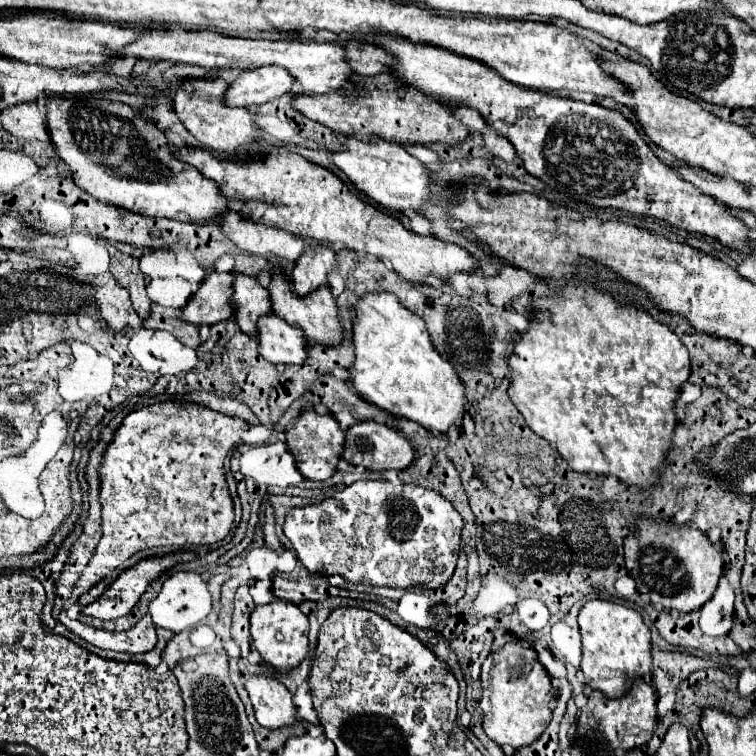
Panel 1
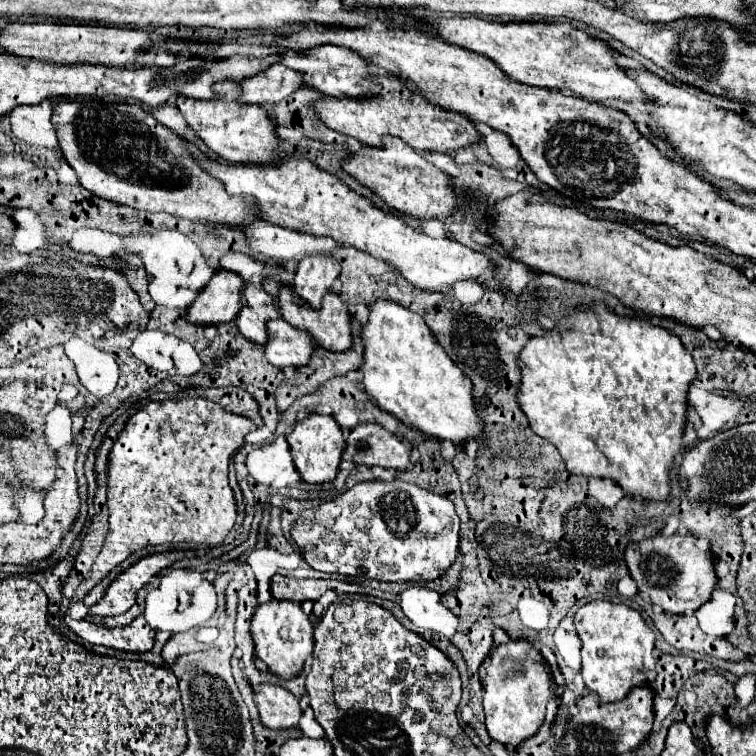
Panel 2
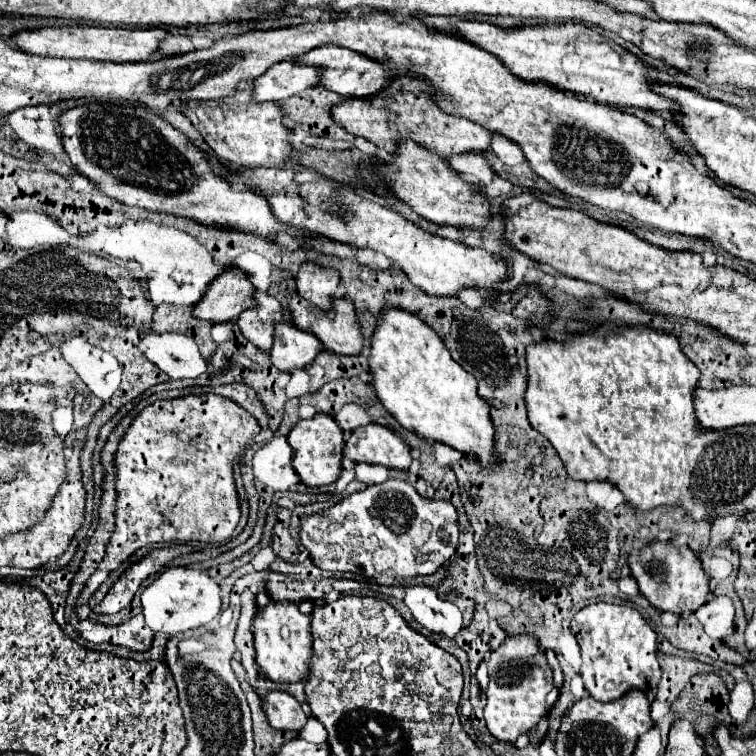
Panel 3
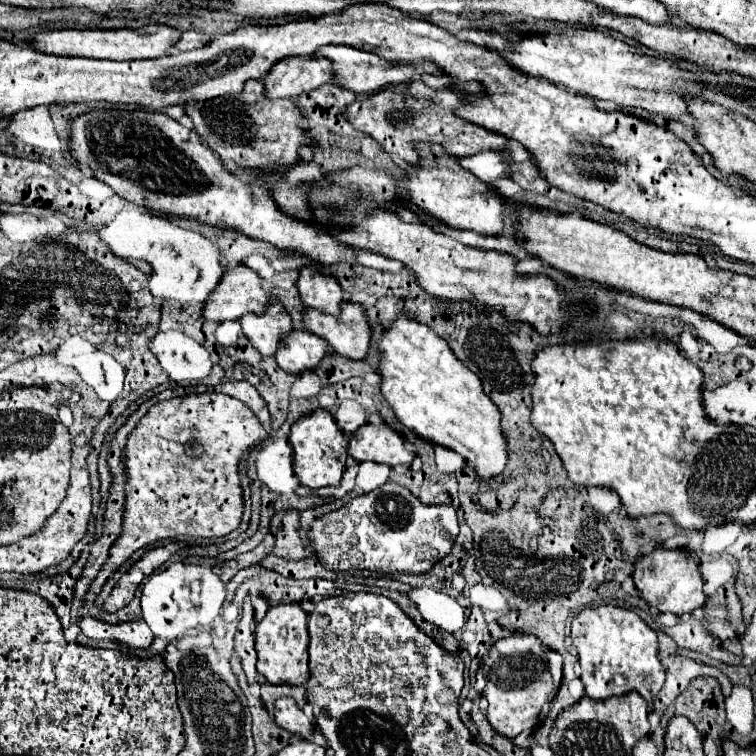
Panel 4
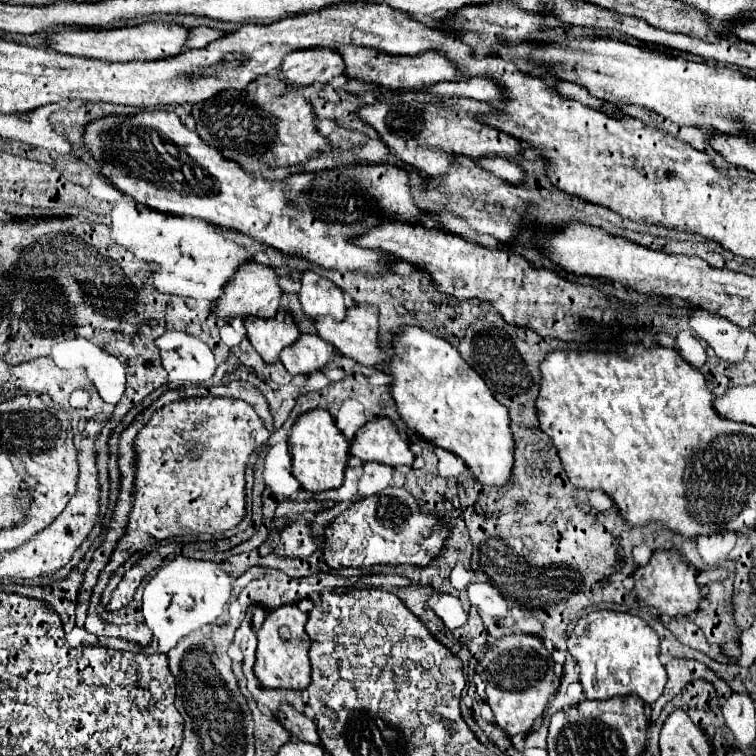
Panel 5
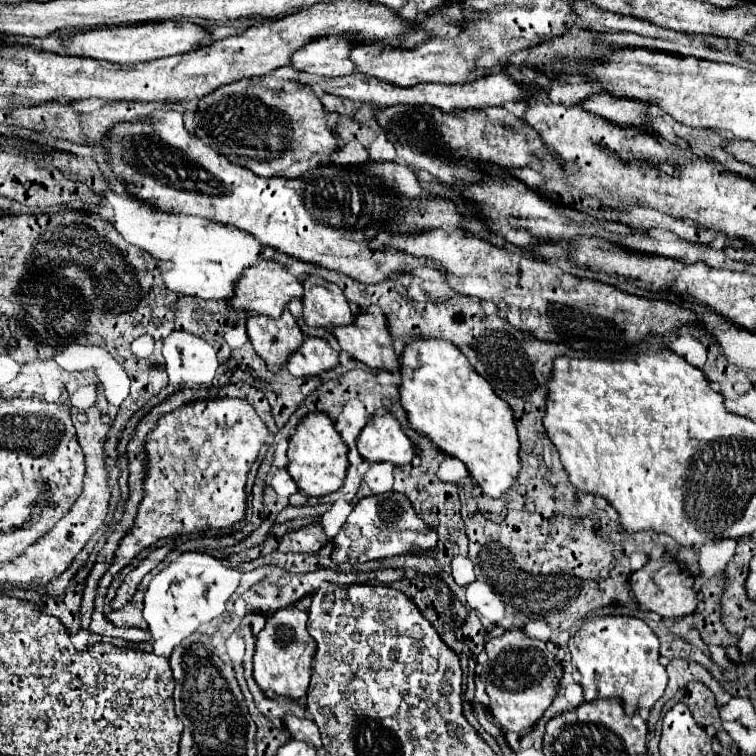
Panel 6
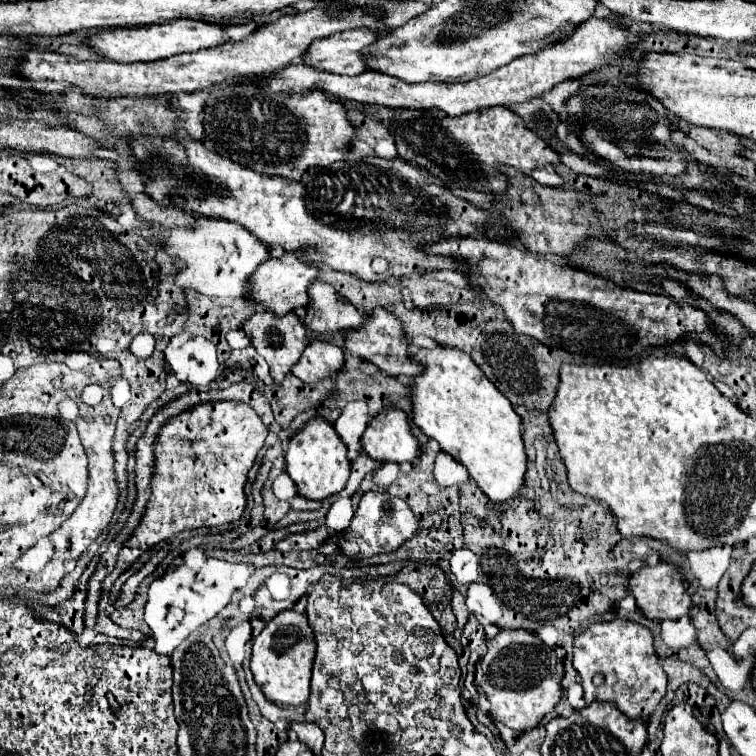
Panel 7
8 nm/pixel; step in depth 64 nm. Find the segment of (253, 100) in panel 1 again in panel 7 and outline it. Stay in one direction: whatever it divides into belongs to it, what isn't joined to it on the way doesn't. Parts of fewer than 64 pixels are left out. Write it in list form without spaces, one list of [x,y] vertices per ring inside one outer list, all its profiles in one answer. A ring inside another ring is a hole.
[[[358,28],[314,40],[304,52],[304,64],[322,72],[356,76],[366,70],[364,60],[360,60],[360,50],[368,48],[376,38],[366,28]]]

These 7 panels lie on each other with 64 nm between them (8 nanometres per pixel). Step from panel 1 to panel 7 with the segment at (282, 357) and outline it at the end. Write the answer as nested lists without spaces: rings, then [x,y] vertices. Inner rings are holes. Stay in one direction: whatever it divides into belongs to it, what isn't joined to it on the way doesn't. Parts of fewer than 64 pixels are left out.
[[[312,340],[292,366],[292,374],[304,382],[316,382],[342,370],[344,354],[338,346],[326,340]]]

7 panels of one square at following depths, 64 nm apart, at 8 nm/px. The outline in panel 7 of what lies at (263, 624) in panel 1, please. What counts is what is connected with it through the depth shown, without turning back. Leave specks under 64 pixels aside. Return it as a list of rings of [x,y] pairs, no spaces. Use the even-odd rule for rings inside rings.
[[[282,610],[276,614],[252,646],[252,674],[264,696],[282,706],[300,706],[308,702],[310,696],[310,676],[314,662],[316,642],[312,630],[308,626],[308,618],[304,612]]]

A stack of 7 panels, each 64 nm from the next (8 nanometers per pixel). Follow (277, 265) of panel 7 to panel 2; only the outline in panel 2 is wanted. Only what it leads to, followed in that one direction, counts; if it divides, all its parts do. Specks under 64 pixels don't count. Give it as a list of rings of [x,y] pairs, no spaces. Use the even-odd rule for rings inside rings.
[[[226,270],[216,272],[210,278],[208,286],[204,286],[198,298],[190,304],[186,320],[202,326],[232,322],[240,308],[244,306],[244,300],[240,296],[242,286],[244,280],[238,274]]]

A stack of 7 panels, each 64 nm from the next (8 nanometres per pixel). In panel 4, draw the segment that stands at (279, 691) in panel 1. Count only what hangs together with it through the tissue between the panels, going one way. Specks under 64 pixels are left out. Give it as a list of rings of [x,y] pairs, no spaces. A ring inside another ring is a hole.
[[[278,698],[272,706],[272,716],[274,716],[274,722],[292,732],[292,734],[298,734],[300,738],[310,738],[312,734],[312,722],[306,718],[306,714],[298,708],[296,700],[294,698]]]

